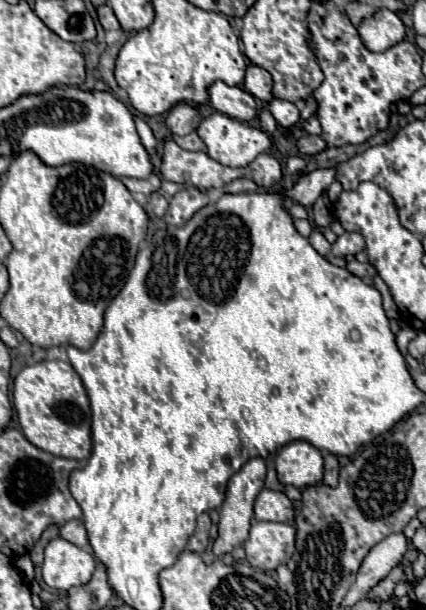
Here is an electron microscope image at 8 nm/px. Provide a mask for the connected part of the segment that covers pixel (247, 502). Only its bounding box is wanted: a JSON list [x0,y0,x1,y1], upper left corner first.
[213,458,267,556]

